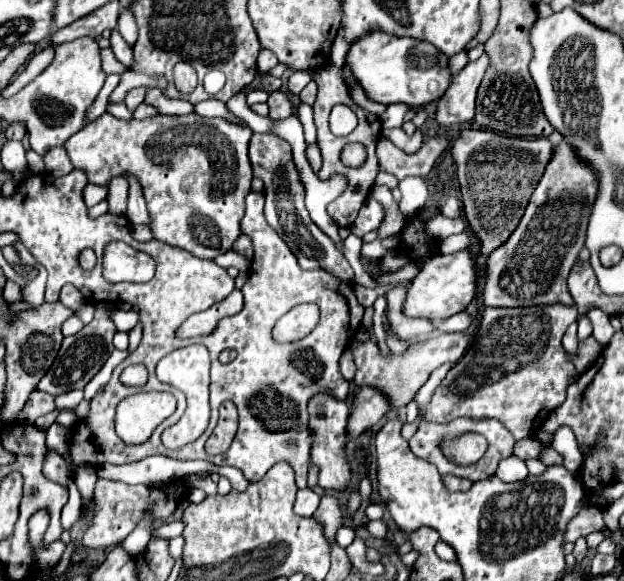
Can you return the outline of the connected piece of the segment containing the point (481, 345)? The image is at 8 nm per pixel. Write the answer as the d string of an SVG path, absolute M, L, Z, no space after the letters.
M536 305L518 309L484 309L480 319L480 329L474 335L464 357L448 371L444 381L432 393L430 403L422 409L424 421L450 423L458 417L470 419L498 419L514 439L524 439L544 423L544 419L566 399L566 387L576 381L578 371L566 359L562 349L562 333L570 323L578 319L574 305Z

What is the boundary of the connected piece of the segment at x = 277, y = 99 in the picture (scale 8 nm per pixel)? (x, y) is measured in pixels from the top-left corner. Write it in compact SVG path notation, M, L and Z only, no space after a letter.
M282 91L270 93L268 107L270 107L270 117L272 119L286 119L286 117L292 115L292 103L290 103L288 95L282 93Z

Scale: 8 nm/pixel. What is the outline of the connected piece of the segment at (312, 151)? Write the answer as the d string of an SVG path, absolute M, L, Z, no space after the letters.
M316 143L306 147L306 159L308 159L308 163L312 165L312 169L318 173L318 169L320 169L320 149L318 149Z

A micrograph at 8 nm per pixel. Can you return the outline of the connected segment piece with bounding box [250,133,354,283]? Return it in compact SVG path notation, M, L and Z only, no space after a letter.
M254 133L250 139L250 161L256 177L262 177L264 191L266 191L266 207L264 215L270 227L274 227L280 237L286 241L290 251L294 251L298 265L302 269L324 269L328 273L334 273L344 283L350 283L354 273L348 265L342 251L336 247L336 243L324 235L308 217L308 211L304 207L304 185L300 181L300 175L296 171L296 165L290 157L290 145L274 135L258 135Z

